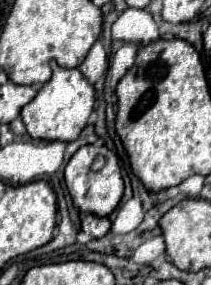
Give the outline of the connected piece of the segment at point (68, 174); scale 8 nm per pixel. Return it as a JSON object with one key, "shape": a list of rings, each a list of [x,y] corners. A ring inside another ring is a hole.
{"shape":[[[95,144],[81,146],[65,166],[65,184],[67,190],[71,190],[73,204],[81,212],[109,216],[117,208],[123,196],[123,176],[117,154],[105,146],[95,146]]]}

